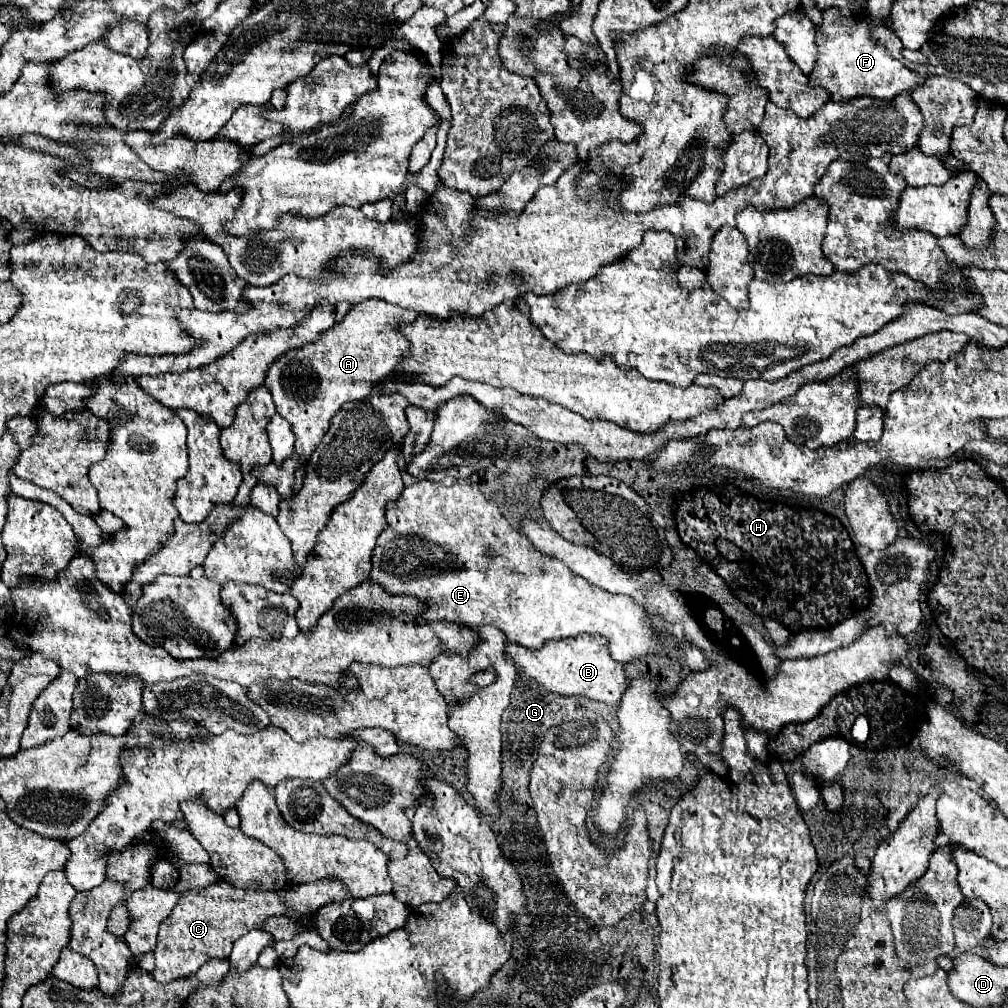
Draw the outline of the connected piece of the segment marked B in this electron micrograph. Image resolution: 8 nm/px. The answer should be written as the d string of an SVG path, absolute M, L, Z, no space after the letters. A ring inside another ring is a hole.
M579 634L577 638L563 638L545 642L545 646L537 650L523 648L519 644L505 644L507 658L519 670L519 684L527 686L529 682L537 682L545 690L559 696L587 696L597 702L617 704L625 690L625 670L623 664L613 662L607 650L607 640L591 634Z

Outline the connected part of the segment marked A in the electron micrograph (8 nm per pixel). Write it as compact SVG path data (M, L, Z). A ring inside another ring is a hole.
M367 300L357 306L351 306L343 322L335 324L319 336L319 342L289 350L279 362L273 362L265 386L273 394L277 412L291 424L295 434L295 452L301 456L301 468L295 470L293 494L303 486L307 458L315 452L315 446L321 442L323 434L329 430L331 418L337 410L351 400L365 398L371 394L373 384L389 376L393 368L403 362L403 354L411 348L407 338L399 334L399 324L415 322L417 312L405 310L383 300Z

